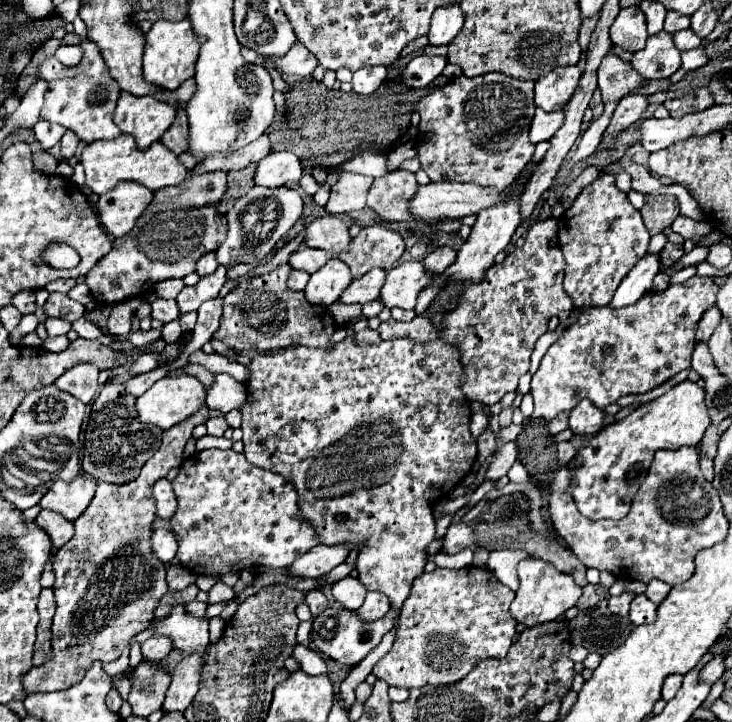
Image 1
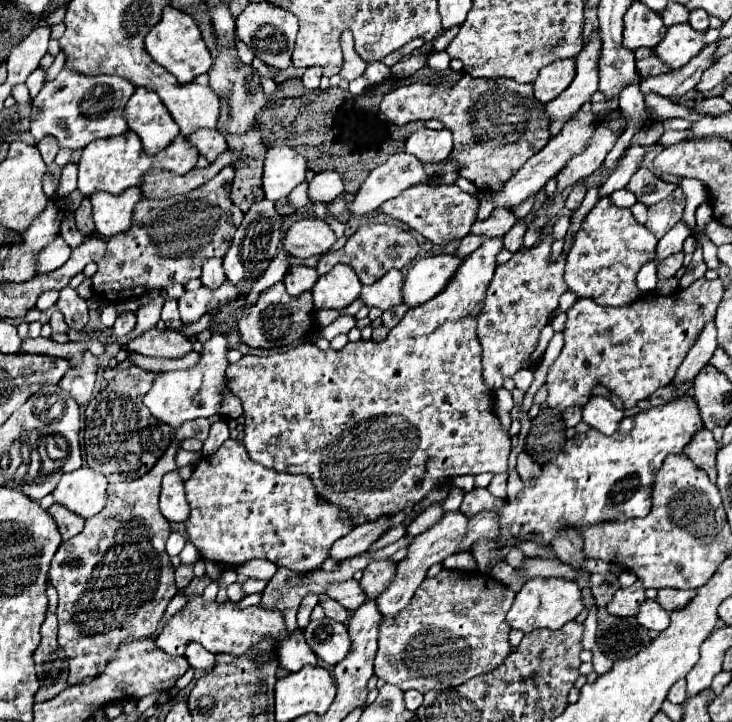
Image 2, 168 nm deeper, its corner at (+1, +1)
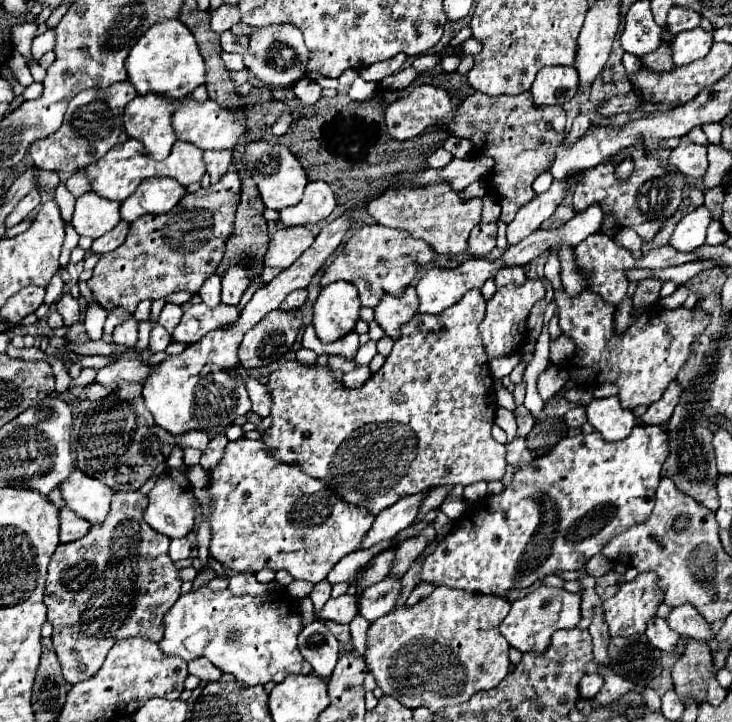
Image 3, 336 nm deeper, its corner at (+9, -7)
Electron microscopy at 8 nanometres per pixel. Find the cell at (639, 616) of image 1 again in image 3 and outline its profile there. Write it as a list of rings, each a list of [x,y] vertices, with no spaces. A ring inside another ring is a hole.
[[[658,616],[648,622],[646,636],[648,636],[652,646],[656,646],[658,650],[664,650],[664,652],[672,652],[680,642],[680,634],[670,630],[668,622],[664,618],[658,618]]]

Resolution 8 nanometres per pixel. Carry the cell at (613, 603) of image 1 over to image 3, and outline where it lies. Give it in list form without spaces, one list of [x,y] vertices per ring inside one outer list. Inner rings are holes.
[[[642,572],[638,574],[632,582],[626,582],[616,596],[610,600],[604,600],[604,622],[610,628],[610,636],[634,636],[634,634],[644,634],[646,624],[650,618],[656,616],[658,606],[664,602],[662,598],[662,588],[658,586],[658,576],[654,572]]]

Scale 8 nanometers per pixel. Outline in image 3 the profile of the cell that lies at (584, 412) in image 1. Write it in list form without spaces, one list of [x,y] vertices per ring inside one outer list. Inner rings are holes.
[[[618,396],[592,400],[586,406],[586,414],[588,414],[588,422],[608,442],[626,438],[630,430],[636,426],[636,416],[632,414],[632,410],[622,408],[622,404],[618,402]]]

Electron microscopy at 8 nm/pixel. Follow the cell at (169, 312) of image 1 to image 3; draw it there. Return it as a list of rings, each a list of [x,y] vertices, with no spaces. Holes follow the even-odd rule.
[[[166,304],[164,310],[162,310],[160,316],[158,316],[158,322],[160,322],[168,332],[172,332],[172,330],[178,326],[182,314],[184,314],[184,312],[182,312],[182,308],[180,308],[178,304]]]

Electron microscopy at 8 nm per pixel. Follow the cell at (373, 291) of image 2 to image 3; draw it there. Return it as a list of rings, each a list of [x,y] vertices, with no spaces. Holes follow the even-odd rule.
[[[408,286],[402,296],[386,294],[374,308],[374,312],[376,312],[376,322],[382,326],[386,336],[398,340],[402,336],[402,324],[410,322],[410,318],[414,318],[414,314],[418,312],[416,288]]]

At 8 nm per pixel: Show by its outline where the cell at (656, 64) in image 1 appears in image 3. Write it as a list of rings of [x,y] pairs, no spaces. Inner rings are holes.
[[[694,28],[688,32],[682,32],[672,42],[672,58],[676,66],[690,64],[702,56],[706,56],[712,48],[712,30],[706,32],[704,28]]]

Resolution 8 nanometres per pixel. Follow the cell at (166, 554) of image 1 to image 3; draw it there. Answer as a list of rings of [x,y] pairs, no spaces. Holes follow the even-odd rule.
[[[188,538],[172,540],[172,542],[170,542],[170,558],[172,558],[172,560],[188,558],[190,552],[192,552],[192,548],[194,548],[194,544],[192,544]]]

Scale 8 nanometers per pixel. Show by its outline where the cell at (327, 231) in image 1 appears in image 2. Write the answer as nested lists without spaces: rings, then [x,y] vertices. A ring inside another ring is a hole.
[[[304,218],[292,224],[282,244],[296,258],[310,258],[328,252],[336,242],[336,234],[322,218]]]

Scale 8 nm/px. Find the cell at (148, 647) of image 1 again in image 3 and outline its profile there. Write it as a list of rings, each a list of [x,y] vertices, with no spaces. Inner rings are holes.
[[[198,588],[188,594],[182,594],[176,604],[166,612],[164,616],[166,632],[160,642],[160,650],[164,654],[174,654],[184,658],[186,662],[194,658],[208,658],[214,666],[218,666],[222,672],[230,672],[236,676],[236,680],[244,682],[246,686],[258,686],[258,684],[268,684],[268,682],[282,682],[290,674],[310,674],[312,666],[302,658],[296,638],[300,630],[304,628],[302,618],[300,618],[300,608],[298,600],[290,598],[286,590],[272,590],[264,592],[262,596],[234,596],[228,588],[222,592],[214,592],[210,588]]]

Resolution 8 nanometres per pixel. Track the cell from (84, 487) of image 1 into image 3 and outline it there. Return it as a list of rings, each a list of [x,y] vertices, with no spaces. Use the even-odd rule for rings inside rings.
[[[74,470],[74,474],[62,482],[62,496],[66,506],[70,506],[78,516],[92,524],[106,520],[112,494],[114,490],[110,490],[104,482],[98,482],[80,470]]]

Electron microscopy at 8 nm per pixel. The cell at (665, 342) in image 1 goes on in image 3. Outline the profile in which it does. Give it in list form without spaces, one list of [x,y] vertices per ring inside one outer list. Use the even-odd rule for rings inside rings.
[[[550,254],[548,258],[544,274],[554,288],[562,334],[576,342],[576,354],[568,362],[570,378],[592,384],[616,384],[620,388],[618,398],[624,408],[636,408],[640,404],[650,406],[652,402],[662,398],[666,386],[676,378],[678,370],[692,354],[692,342],[704,332],[706,314],[702,310],[688,308],[654,308],[644,314],[646,322],[642,328],[638,324],[632,324],[626,334],[618,336],[614,332],[614,310],[606,306],[606,302],[598,298],[598,294],[582,290],[576,296],[568,296],[564,292],[564,286],[560,284],[560,262],[554,254]]]

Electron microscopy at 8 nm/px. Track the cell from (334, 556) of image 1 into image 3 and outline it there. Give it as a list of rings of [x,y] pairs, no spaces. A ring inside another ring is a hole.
[[[428,490],[418,492],[418,494],[410,496],[410,498],[402,498],[402,500],[396,502],[394,506],[386,508],[384,512],[380,512],[380,514],[376,516],[376,522],[374,522],[372,530],[370,530],[368,536],[364,538],[362,548],[370,548],[372,544],[382,542],[382,540],[386,540],[386,538],[392,538],[392,536],[398,534],[400,530],[412,526],[418,510],[420,510],[420,506],[422,506],[422,502],[424,502],[424,498],[426,498],[426,492],[428,492]]]

